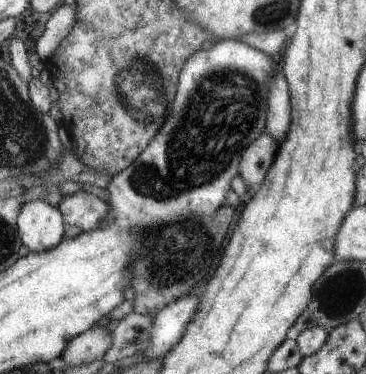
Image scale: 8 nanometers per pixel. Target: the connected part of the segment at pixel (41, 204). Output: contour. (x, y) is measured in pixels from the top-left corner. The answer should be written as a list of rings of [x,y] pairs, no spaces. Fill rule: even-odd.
[[[40,199],[21,203],[16,224],[20,238],[29,251],[49,249],[63,237],[63,222],[58,207]]]

